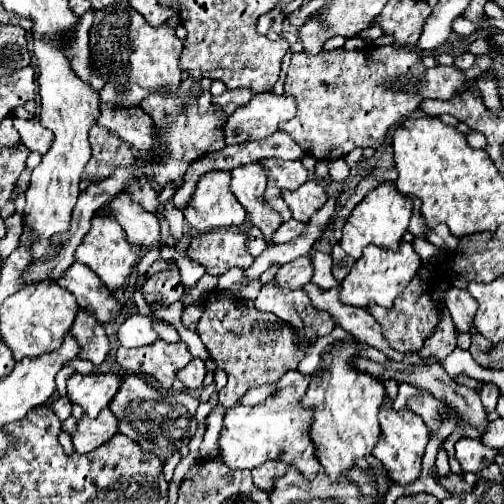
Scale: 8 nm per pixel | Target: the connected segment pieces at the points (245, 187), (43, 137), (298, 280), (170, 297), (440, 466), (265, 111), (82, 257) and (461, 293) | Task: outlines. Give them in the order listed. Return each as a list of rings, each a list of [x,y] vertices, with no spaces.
[[[244,164],[240,168],[232,170],[232,192],[238,198],[238,202],[246,208],[250,222],[258,226],[268,240],[274,230],[282,224],[282,216],[272,210],[272,206],[264,200],[266,180],[264,172],[256,168],[256,164]]]
[[[14,118],[14,128],[18,130],[24,146],[28,146],[32,152],[40,152],[46,154],[50,150],[52,144],[52,132],[48,132],[38,118],[32,120],[22,120],[22,118]]]
[[[306,256],[304,260],[294,260],[292,264],[280,266],[278,272],[276,272],[276,276],[274,276],[276,286],[278,286],[282,292],[302,288],[304,284],[310,282],[310,278],[312,278],[310,256]]]
[[[172,258],[170,262],[172,262],[172,266],[170,266],[168,270],[162,270],[162,272],[150,276],[148,282],[144,284],[144,296],[146,296],[148,300],[152,300],[154,294],[156,294],[156,296],[162,296],[162,298],[164,298],[164,304],[176,302],[176,300],[180,298],[180,294],[182,294],[180,270],[178,270],[174,258]]]
[[[440,447],[436,457],[435,465],[437,467],[438,474],[440,474],[441,476],[445,476],[448,472],[450,472],[450,465],[448,459],[449,458],[446,451],[443,447]]]
[[[272,92],[254,94],[244,106],[238,106],[226,122],[226,144],[242,144],[248,140],[260,140],[276,132],[278,124],[296,116],[296,102],[290,96],[274,96]]]
[[[108,212],[94,214],[90,224],[92,224],[90,230],[86,232],[82,244],[76,250],[76,262],[86,264],[94,274],[98,274],[98,278],[104,282],[104,286],[110,292],[116,292],[128,280],[130,270],[140,260],[140,246],[130,244],[126,240],[126,232],[120,228],[120,224],[114,220],[114,216],[110,216]]]
[[[450,288],[446,292],[444,304],[446,304],[448,312],[450,312],[450,318],[454,322],[454,328],[458,332],[468,332],[472,328],[474,314],[478,310],[478,304],[472,300],[472,296],[466,290]]]

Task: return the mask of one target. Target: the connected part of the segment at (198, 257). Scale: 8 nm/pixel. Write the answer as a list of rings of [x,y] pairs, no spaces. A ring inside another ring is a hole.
[[[214,230],[192,238],[186,256],[198,262],[212,276],[222,276],[230,268],[248,268],[254,258],[246,252],[246,234],[234,230]]]

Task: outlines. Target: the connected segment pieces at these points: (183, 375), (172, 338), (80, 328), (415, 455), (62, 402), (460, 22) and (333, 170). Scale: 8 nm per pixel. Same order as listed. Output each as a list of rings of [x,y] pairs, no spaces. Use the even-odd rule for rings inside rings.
[[[192,358],[188,362],[188,366],[184,366],[178,374],[178,380],[184,384],[184,388],[200,388],[202,386],[202,380],[206,376],[206,368],[204,368],[204,362],[200,358]]]
[[[154,322],[152,324],[154,326],[154,330],[156,330],[156,334],[160,336],[160,340],[164,340],[164,342],[176,342],[180,336],[176,334],[176,330],[172,328],[172,326],[168,326],[168,324],[164,324],[164,322]]]
[[[80,308],[70,330],[82,346],[80,358],[90,360],[90,362],[104,362],[104,358],[110,350],[108,336],[106,336],[102,324],[98,324],[98,320],[90,312]]]
[[[380,408],[378,412],[378,422],[380,422],[380,440],[372,450],[372,456],[378,458],[384,468],[388,470],[390,478],[400,484],[412,484],[418,476],[420,476],[420,468],[422,468],[422,456],[424,456],[424,448],[428,444],[428,428],[426,424],[420,420],[420,416],[416,416],[414,412],[404,410],[392,410],[392,408]]]
[[[66,396],[58,398],[58,400],[52,404],[52,412],[58,416],[60,422],[64,422],[66,418],[70,418],[70,414],[72,414],[72,404],[70,404],[70,400],[68,400]]]
[[[458,16],[458,18],[454,20],[454,24],[452,24],[452,30],[454,30],[456,34],[460,34],[460,36],[470,36],[472,32],[476,32],[476,26],[474,26],[470,20],[466,20],[464,16]]]
[[[342,158],[330,160],[330,162],[328,162],[328,168],[330,168],[330,178],[332,178],[334,182],[342,182],[342,180],[348,178],[348,176],[344,176],[344,170],[348,172],[348,168],[346,168],[346,164],[344,164]]]

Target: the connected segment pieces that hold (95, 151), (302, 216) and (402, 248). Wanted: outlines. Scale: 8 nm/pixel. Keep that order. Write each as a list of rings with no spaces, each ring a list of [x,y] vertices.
[[[98,124],[90,128],[88,142],[92,146],[92,158],[88,160],[82,174],[84,188],[88,184],[108,178],[114,166],[136,164],[136,156],[132,154],[132,148],[128,148],[128,144],[124,144],[124,140],[120,140],[118,136],[112,136],[112,132],[104,132]]]
[[[308,180],[304,186],[300,186],[296,192],[282,192],[284,202],[292,210],[292,218],[298,222],[308,222],[310,216],[320,210],[326,202],[326,192],[322,186],[318,186],[316,180]]]
[[[400,240],[398,250],[388,250],[370,244],[364,248],[362,258],[358,258],[350,270],[350,274],[342,280],[340,284],[340,300],[350,306],[360,306],[366,308],[368,302],[376,302],[384,308],[392,308],[394,298],[408,286],[412,276],[420,268],[420,256],[414,252],[410,242]]]

